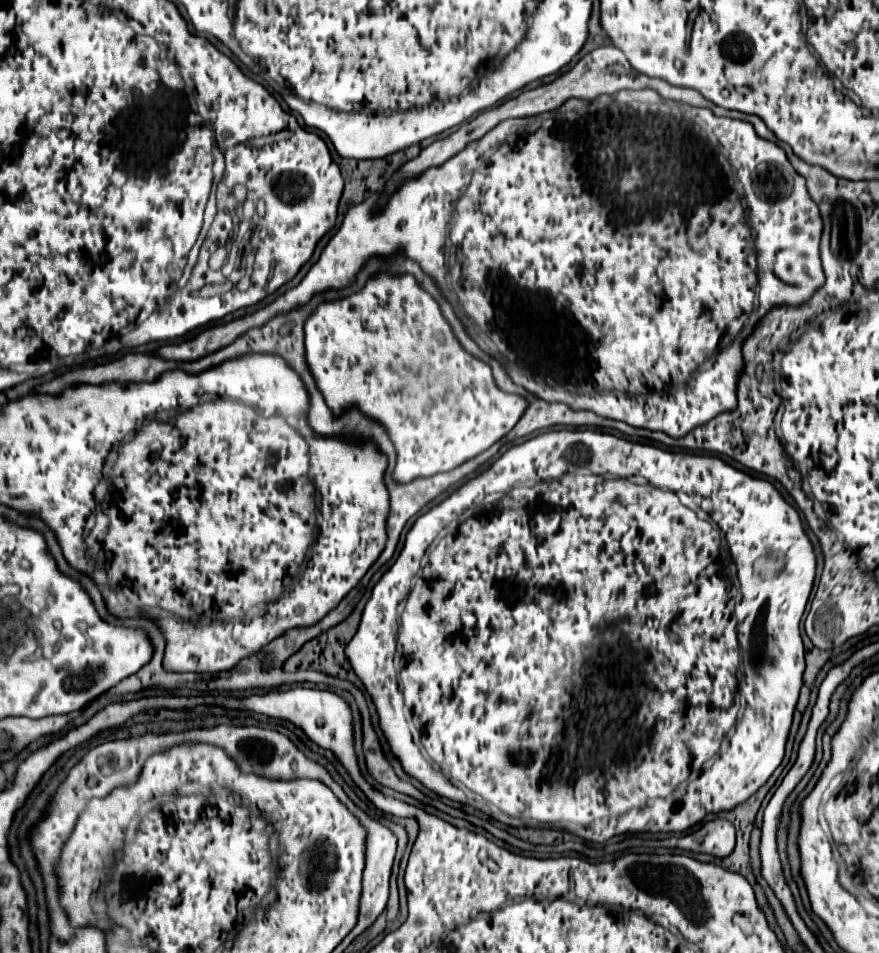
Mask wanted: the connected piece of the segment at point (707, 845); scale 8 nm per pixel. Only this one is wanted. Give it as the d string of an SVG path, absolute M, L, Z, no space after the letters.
M714 817L704 821L700 829L690 831L680 837L670 837L668 847L680 847L694 853L708 853L716 857L726 857L732 853L736 843L736 829L730 821Z

